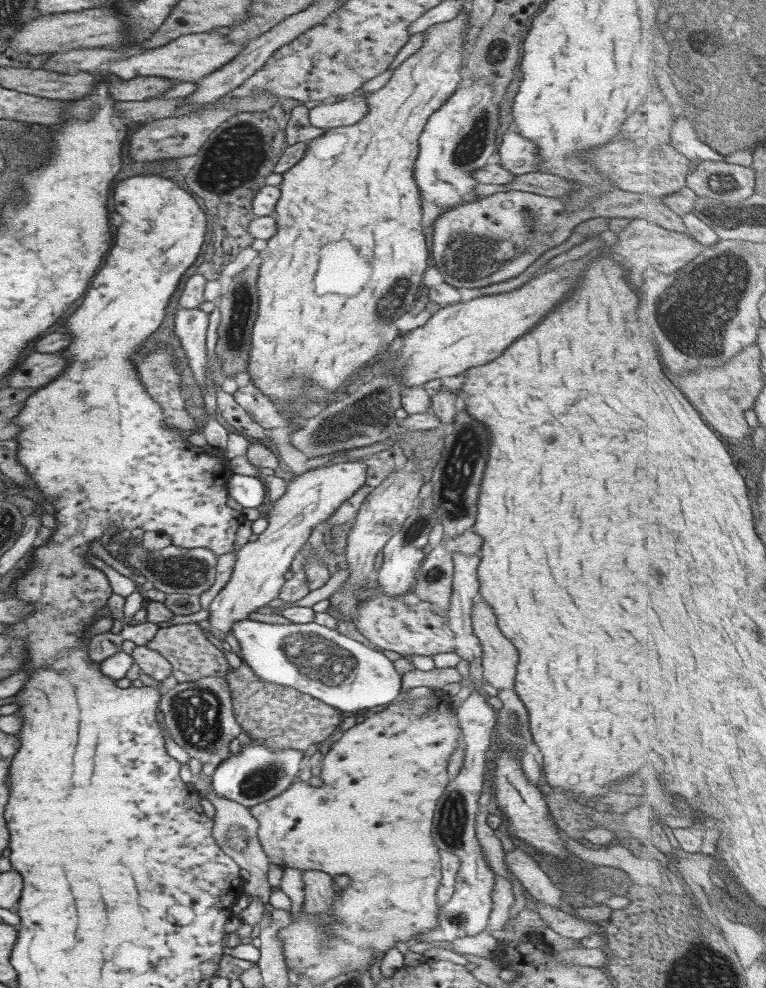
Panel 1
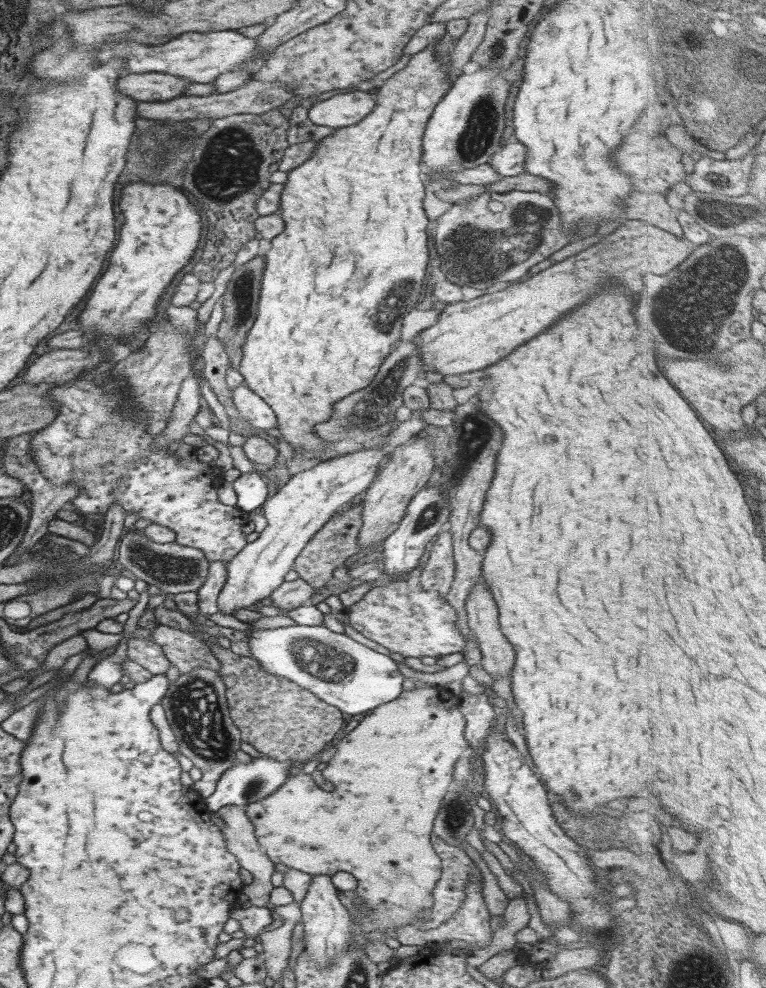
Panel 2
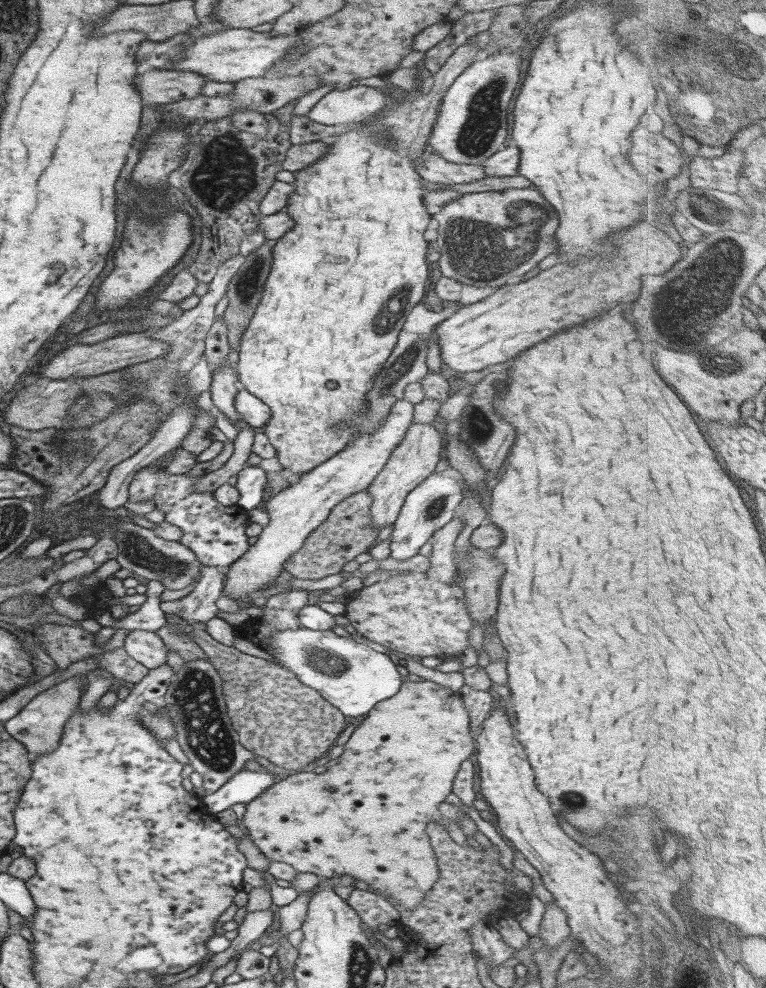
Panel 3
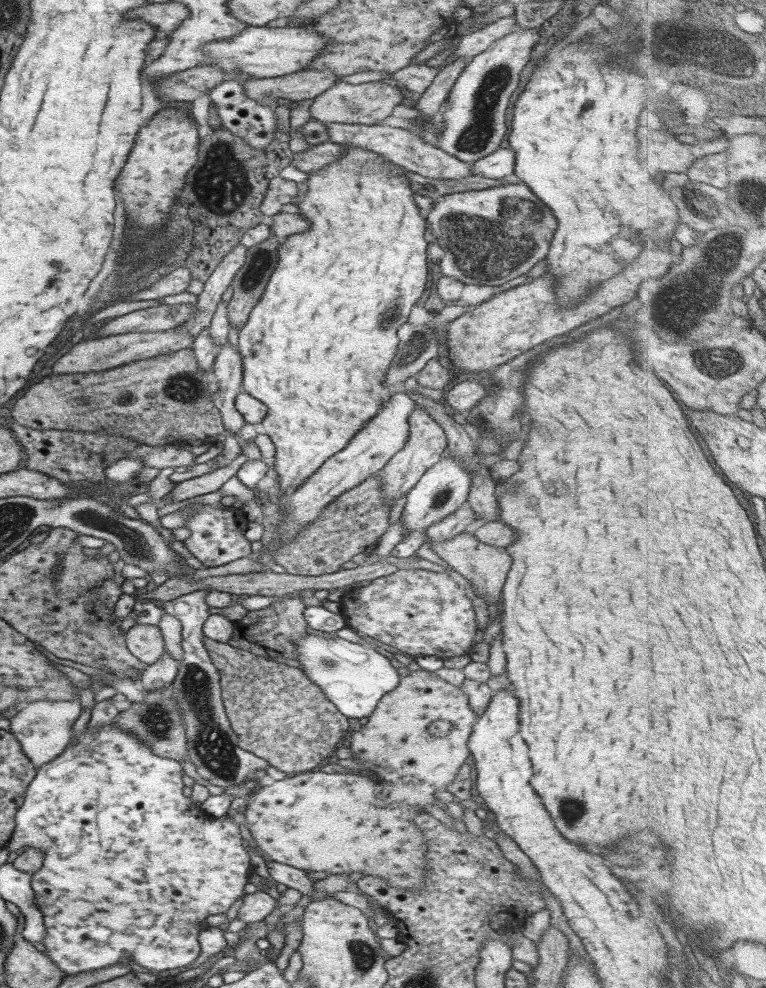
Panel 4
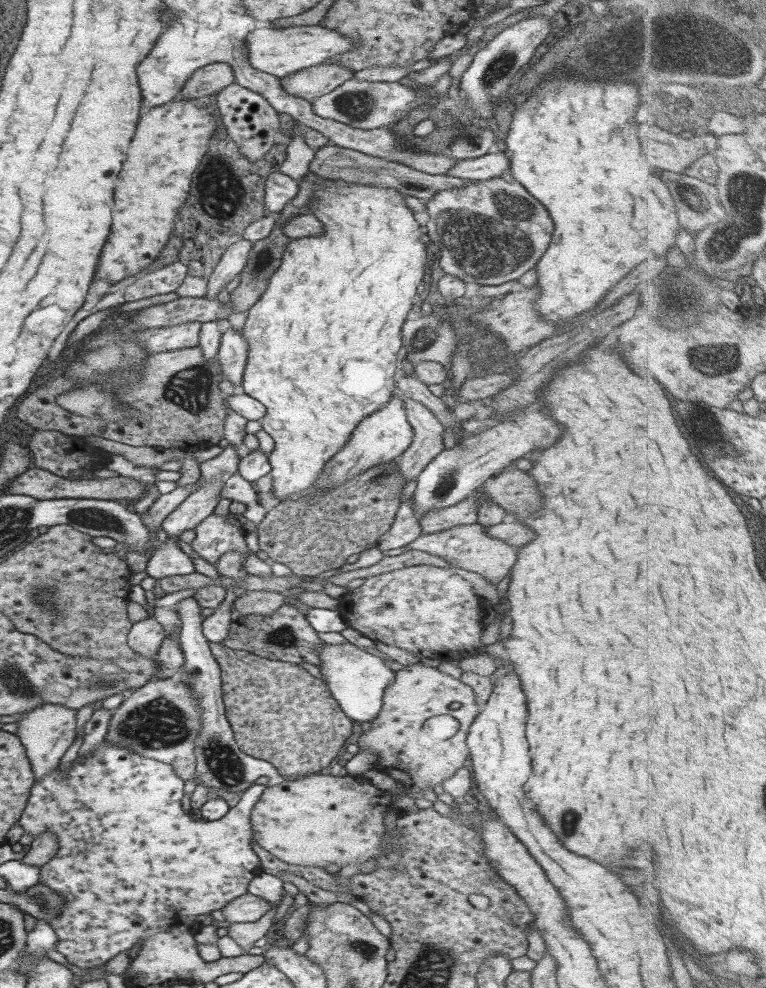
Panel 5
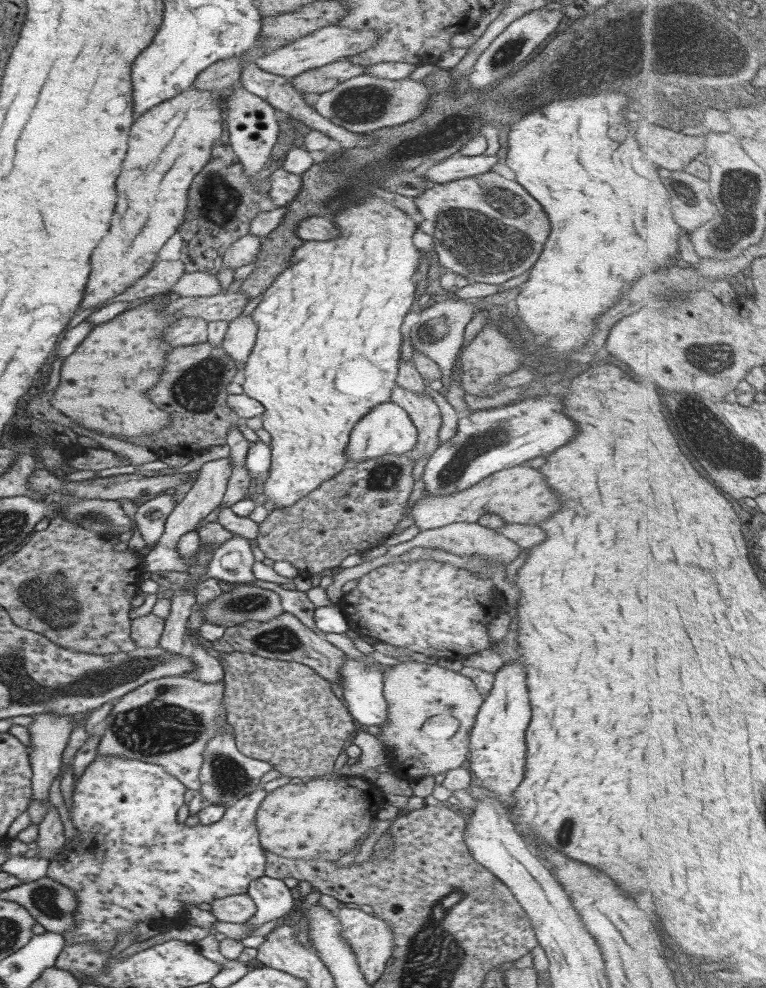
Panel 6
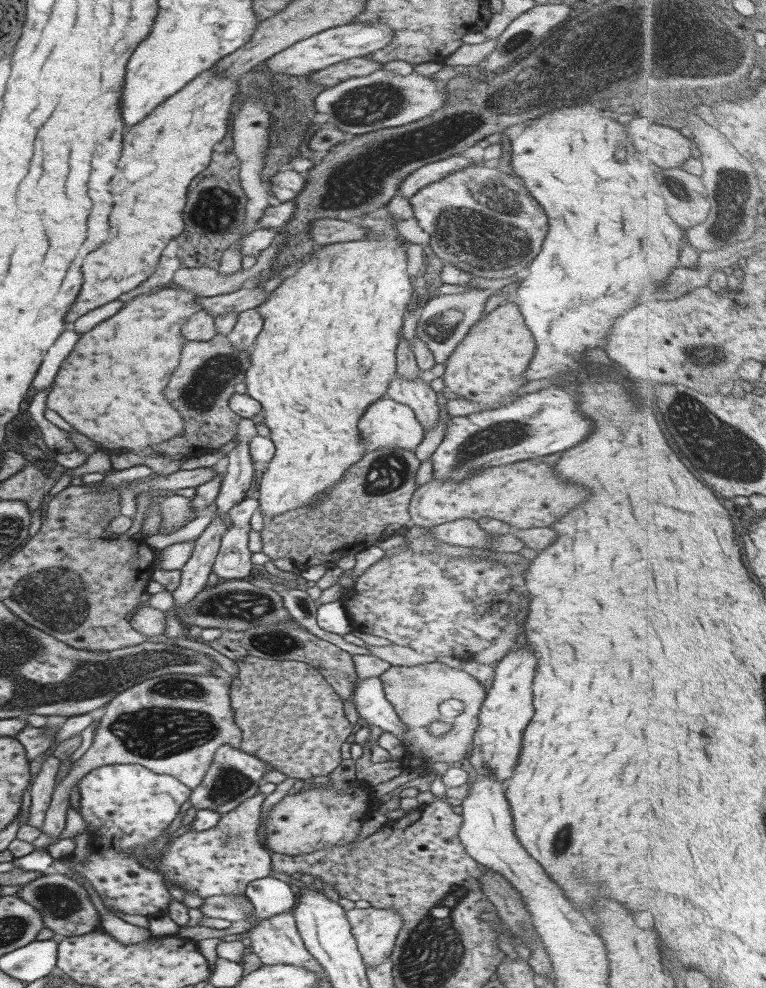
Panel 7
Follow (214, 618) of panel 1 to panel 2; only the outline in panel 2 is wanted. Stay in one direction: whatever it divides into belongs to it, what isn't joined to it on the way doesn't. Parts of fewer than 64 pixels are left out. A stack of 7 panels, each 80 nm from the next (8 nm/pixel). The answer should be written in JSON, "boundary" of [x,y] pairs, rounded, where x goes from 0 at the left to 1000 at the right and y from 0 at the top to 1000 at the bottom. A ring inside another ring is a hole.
{"boundary":[[[482,450],[479,453],[469,454],[469,456],[463,456],[462,459],[452,459],[450,461],[443,461],[443,463],[436,463],[433,465],[427,465],[426,467],[414,468],[414,470],[407,470],[403,475],[394,476],[393,478],[385,479],[380,484],[371,490],[367,491],[362,498],[356,500],[354,503],[346,505],[343,510],[341,511],[341,520],[347,524],[346,534],[341,538],[338,538],[337,544],[330,547],[330,549],[325,549],[325,551],[320,551],[316,557],[312,557],[311,561],[303,565],[303,567],[298,567],[295,570],[295,586],[292,592],[289,594],[289,597],[285,599],[282,605],[282,614],[289,621],[302,622],[304,617],[308,615],[322,615],[329,613],[330,611],[336,611],[343,605],[351,604],[355,599],[369,589],[369,582],[377,579],[377,576],[381,575],[381,571],[384,570],[385,564],[390,562],[390,559],[396,556],[398,551],[406,547],[407,543],[430,526],[436,518],[440,518],[452,510],[457,510],[460,504],[474,497],[477,497],[484,488],[490,485],[492,478],[495,477],[493,470],[496,466],[501,463],[501,460],[505,459],[505,453],[490,454],[483,453]]]}

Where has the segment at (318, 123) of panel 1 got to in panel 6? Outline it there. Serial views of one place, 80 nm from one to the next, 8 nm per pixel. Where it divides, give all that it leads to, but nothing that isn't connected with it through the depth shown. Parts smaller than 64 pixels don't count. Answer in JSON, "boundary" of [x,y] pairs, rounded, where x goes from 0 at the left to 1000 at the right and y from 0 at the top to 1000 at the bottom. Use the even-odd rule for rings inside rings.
{"boundary":[[[474,75],[439,84],[432,91],[416,95],[416,99],[406,108],[414,115],[450,129],[456,134],[482,136],[488,132],[518,128],[544,119],[556,108],[560,93],[560,85],[554,86],[551,81],[495,80]]]}

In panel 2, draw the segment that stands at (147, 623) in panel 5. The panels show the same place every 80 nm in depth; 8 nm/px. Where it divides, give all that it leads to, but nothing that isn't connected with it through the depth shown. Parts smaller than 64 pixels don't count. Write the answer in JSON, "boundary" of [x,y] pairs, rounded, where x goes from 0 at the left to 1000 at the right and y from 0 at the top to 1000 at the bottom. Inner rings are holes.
{"boundary":[[[168,646],[164,653],[164,664],[176,672],[185,674],[198,683],[217,682],[222,672],[211,663],[206,652],[197,650],[193,646]]]}

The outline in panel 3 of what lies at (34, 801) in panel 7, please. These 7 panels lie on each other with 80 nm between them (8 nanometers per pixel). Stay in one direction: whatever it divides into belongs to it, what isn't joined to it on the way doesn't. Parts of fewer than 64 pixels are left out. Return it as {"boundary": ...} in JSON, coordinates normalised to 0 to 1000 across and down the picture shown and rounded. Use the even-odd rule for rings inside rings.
{"boundary":[[[101,682],[46,703],[16,727],[4,731],[5,738],[37,761],[40,766],[64,763],[76,755],[76,749],[89,725],[103,711],[103,696],[111,684]]]}

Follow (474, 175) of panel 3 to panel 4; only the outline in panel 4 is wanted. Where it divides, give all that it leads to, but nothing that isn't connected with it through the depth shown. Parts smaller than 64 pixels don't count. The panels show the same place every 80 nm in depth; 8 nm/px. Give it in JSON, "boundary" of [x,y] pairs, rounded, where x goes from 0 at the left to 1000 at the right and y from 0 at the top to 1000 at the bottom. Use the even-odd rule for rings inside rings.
{"boundary":[[[427,123],[423,127],[427,129],[432,144],[448,148],[458,147],[492,155],[504,163],[510,163],[514,167],[540,174],[547,178],[565,182],[598,182],[616,177],[614,165],[606,165],[591,158],[586,158],[582,154],[555,145],[550,138],[542,137],[531,131],[504,127],[445,126],[440,123]]]}

